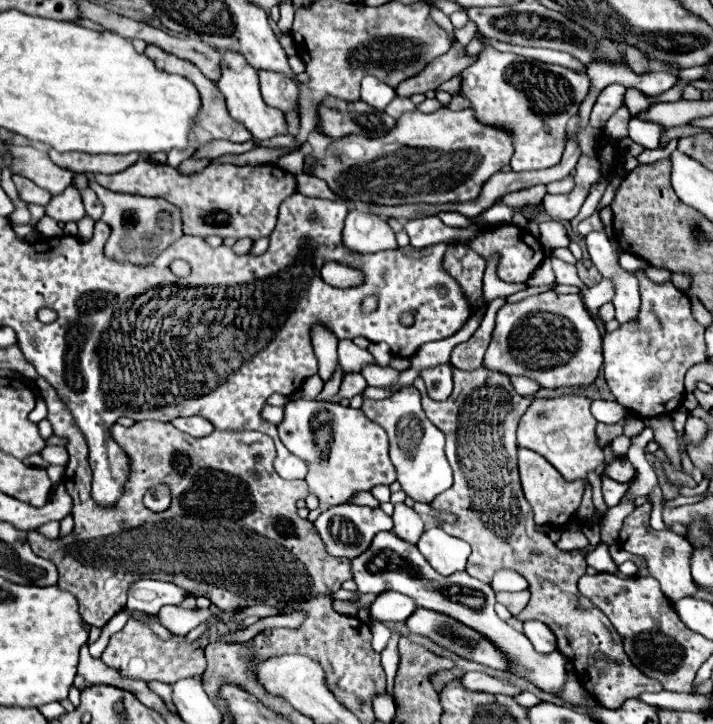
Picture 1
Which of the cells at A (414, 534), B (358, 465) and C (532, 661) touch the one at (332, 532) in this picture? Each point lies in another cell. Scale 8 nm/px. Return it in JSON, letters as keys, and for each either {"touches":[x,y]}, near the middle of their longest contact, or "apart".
{"A":{"touches":[393,523]},"B":{"touches":[338,505]},"C":{"touches":[371,543]}}

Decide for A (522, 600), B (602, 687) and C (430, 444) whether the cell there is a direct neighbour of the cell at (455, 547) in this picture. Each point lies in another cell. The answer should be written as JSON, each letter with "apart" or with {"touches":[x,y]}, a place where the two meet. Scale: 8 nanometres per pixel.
{"A":"apart","B":{"touches":[461,540]},"C":"apart"}

